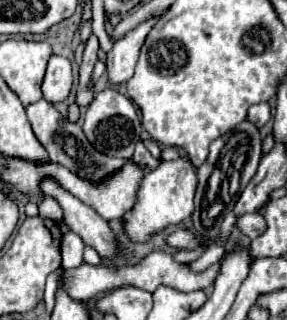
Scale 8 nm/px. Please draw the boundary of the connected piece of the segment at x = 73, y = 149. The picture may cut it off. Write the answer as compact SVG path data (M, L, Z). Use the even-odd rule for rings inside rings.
M40 99L38 103L34 103L32 107L26 107L28 113L28 121L34 129L34 135L38 137L38 141L44 145L44 149L48 151L50 159L62 167L66 167L68 171L72 171L74 175L78 175L80 179L88 179L92 183L100 183L102 179L106 179L108 175L114 175L116 171L120 171L122 165L130 163L130 159L114 159L108 157L104 153L98 153L86 139L86 135L82 133L82 129L76 123L70 123L66 119L62 119L62 115L56 111L56 107L52 103L48 103L46 99Z

